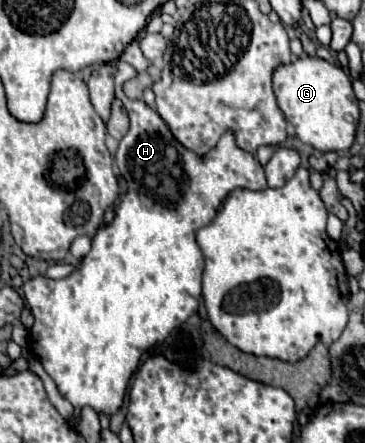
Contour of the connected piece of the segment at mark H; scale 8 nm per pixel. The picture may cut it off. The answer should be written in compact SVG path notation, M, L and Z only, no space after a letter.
M117 90L117 96L121 98L127 114L129 114L129 120L131 120L131 126L127 130L127 134L123 136L123 140L119 142L119 148L117 148L117 154L115 154L115 162L119 166L119 172L125 176L127 180L127 194L119 194L119 206L117 206L117 214L113 218L113 222L109 226L101 226L97 230L97 234L93 236L93 244L91 244L91 252L85 256L81 268L77 272L71 272L67 278L63 280L47 280L45 276L37 276L33 280L29 280L23 290L25 290L25 300L31 308L31 314L35 318L33 326L31 326L31 336L29 336L29 348L35 352L35 356L39 358L39 362L43 364L45 372L55 380L55 384L59 386L59 392L65 400L69 400L73 404L73 414L69 418L69 426L77 426L79 420L81 420L81 408L83 406L91 406L95 412L99 414L105 414L105 416L113 416L121 404L123 404L123 398L125 398L125 390L127 390L127 382L131 378L131 374L137 370L139 366L139 358L145 350L153 348L155 344L163 342L171 330L179 324L183 324L193 312L197 312L199 308L199 296L201 296L201 274L203 274L203 254L195 242L195 234L199 228L207 226L209 222L213 222L213 218L217 216L217 208L221 206L221 202L225 200L225 196L235 190L235 188L249 188L249 190L265 190L267 188L267 182L265 182L265 172L263 172L263 166L255 160L253 154L237 148L235 144L235 138L231 132L223 134L221 140L217 142L215 150L211 150L205 158L197 158L191 150L185 150L171 134L169 134L169 128L165 126L165 122L161 122L161 118L157 118L157 112L147 108L145 104L133 104L133 100L129 100L127 96L123 96L119 90Z

